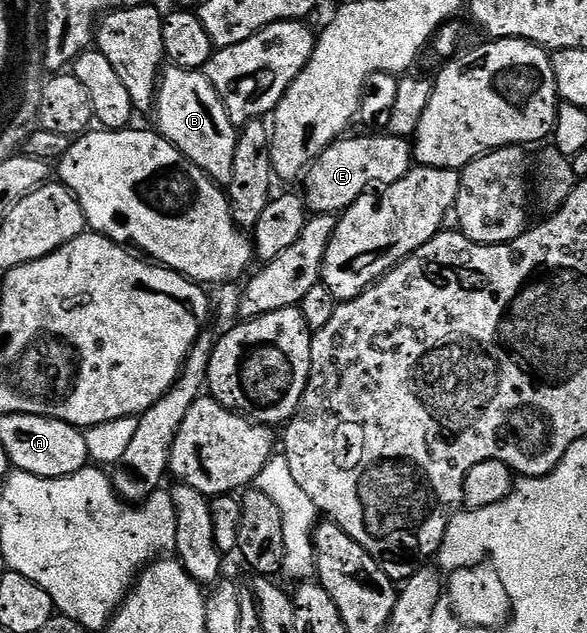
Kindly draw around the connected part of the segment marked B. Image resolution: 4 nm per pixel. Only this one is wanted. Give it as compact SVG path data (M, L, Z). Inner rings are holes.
M167 66L160 76L156 100L157 130L184 157L192 160L212 181L229 185L232 181L232 164L236 162L236 145L239 128L228 117L224 101L216 89L206 80L201 70Z

